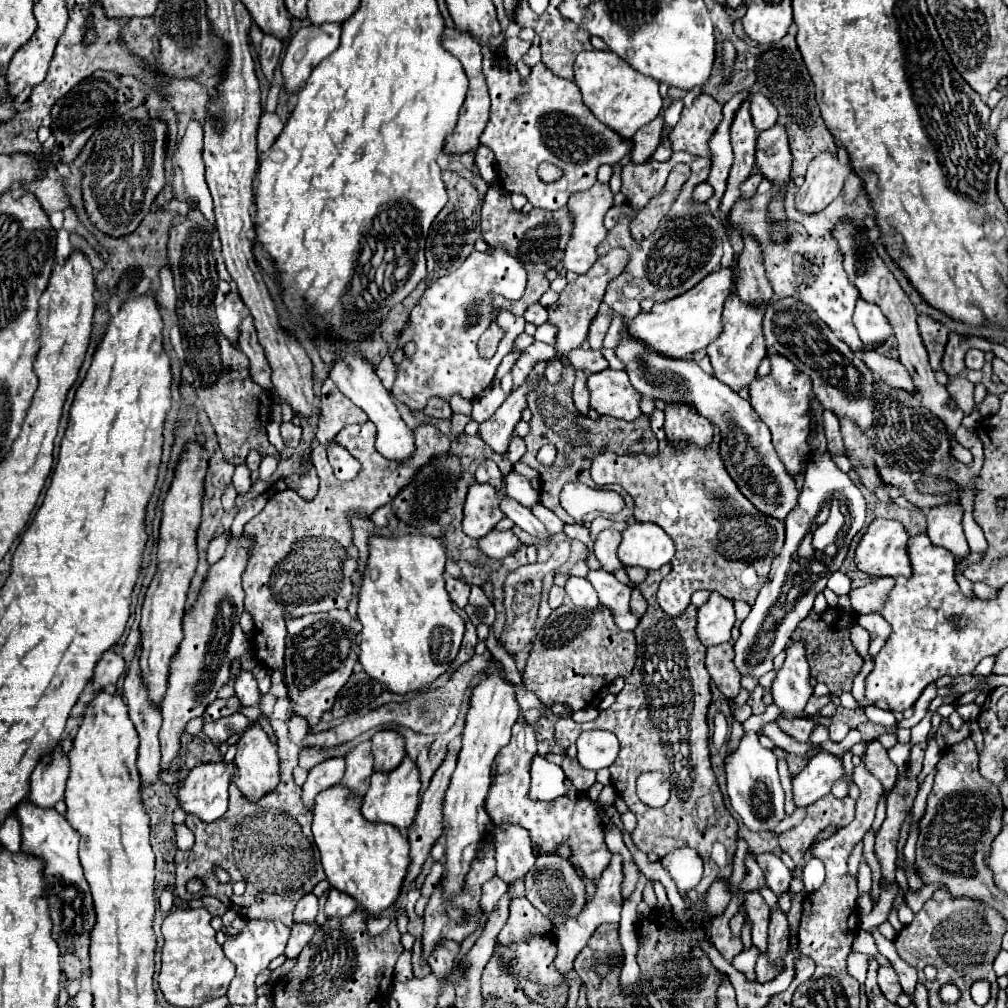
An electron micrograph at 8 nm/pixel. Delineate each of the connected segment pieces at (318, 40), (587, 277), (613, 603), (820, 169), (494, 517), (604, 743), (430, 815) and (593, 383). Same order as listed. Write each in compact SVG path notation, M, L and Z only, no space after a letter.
M328 22L326 26L308 24L290 38L282 60L284 88L290 94L298 92L306 84L312 68L338 48L340 30L342 26L336 22Z
M610 250L606 256L600 256L596 260L596 264L586 272L586 274L580 274L574 282L568 282L568 286L562 290L558 302L548 308L548 322L558 326L558 336L556 336L556 350L560 352L558 358L562 358L566 352L582 346L582 342L588 338L588 328L590 328L590 322L594 320L596 312L598 312L598 306L602 302L602 296L606 292L606 286L612 278L620 276L620 272L624 270L624 266L628 264L628 252L626 250Z
M590 570L586 580L598 592L600 602L612 610L620 630L634 630L638 626L640 620L628 610L632 590L626 584L618 582L610 572L604 572L604 570Z
M818 154L808 166L806 182L796 192L796 210L800 214L822 212L842 192L850 172L852 168L844 162L844 154Z
M472 484L464 502L462 530L470 538L484 538L500 520L504 512L500 510L500 498L490 484Z
M590 730L582 732L576 740L578 746L578 762L586 770L602 770L608 768L618 756L618 740L612 732Z
M448 756L444 758L442 766L436 770L436 774L432 776L432 782L428 786L428 790L422 794L422 804L420 804L420 810L418 810L418 816L416 820L412 822L412 826L408 828L408 840L410 840L410 866L408 866L408 874L406 874L406 880L404 880L404 890L402 894L406 892L406 888L410 886L410 882L420 874L428 854L430 854L430 848L436 844L436 840L442 836L442 804L444 804L444 794L448 790L448 782L450 782L450 776L454 772L454 766L456 766L456 756Z
M606 368L598 374L588 376L588 390L590 390L590 408L594 408L600 416L612 416L626 422L632 422L640 416L640 398L632 390L626 372L618 372Z

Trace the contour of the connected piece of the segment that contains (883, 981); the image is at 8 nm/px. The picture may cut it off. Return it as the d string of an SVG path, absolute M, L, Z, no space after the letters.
M880 966L880 968L878 968L878 986L880 986L882 994L884 994L890 1002L896 1002L898 994L902 992L900 982L898 982L898 974L894 972L892 966Z

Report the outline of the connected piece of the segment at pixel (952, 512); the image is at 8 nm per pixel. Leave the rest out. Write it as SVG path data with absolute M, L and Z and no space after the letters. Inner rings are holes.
M948 502L928 510L928 536L934 546L942 546L956 556L970 554L962 530L962 506L958 502Z

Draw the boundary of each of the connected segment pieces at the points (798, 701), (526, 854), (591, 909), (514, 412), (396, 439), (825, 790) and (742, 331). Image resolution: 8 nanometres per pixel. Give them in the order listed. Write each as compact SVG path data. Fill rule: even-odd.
M792 640L786 646L786 662L782 666L782 670L778 670L778 678L772 682L772 696L774 696L774 704L778 704L784 710L784 718L798 718L800 714L804 714L804 706L808 702L808 698L812 696L812 688L808 684L810 680L810 666L806 660L806 648L804 648L804 640Z
M496 826L494 828L494 850L496 850L496 876L508 886L524 878L534 866L536 856L530 846L528 830L522 826Z
M612 854L612 862L608 864L608 870L604 870L600 882L596 884L598 890L596 890L596 896L584 906L582 914L576 916L576 918L568 918L564 924L556 926L554 928L554 934L556 934L556 946L558 946L558 956L554 960L556 968L566 976L568 970L572 970L572 964L574 964L574 958L580 954L580 950L588 944L590 936L594 934L594 930L602 924L602 922L614 922L618 924L620 922L620 910L622 910L622 896L620 896L620 886L622 886L622 856L620 854Z
M546 362L538 364L530 376L526 378L526 384L520 386L518 390L510 392L510 396L506 398L506 402L492 414L492 418L488 418L486 422L480 424L480 438L496 452L496 454L506 454L508 450L508 442L510 436L516 428L516 424L520 422L520 414L526 408L526 394L528 388L534 386L534 382L538 382L544 376L544 366Z
M342 344L338 356L344 358L344 362L338 362L334 366L334 370L330 372L330 378L334 380L336 388L346 398L350 398L358 408L362 408L368 414L368 420L376 424L376 450L388 460L408 462L412 458L412 452L416 452L416 448L414 448L414 432L400 418L400 414L398 414L398 410L396 410L396 406L394 406L392 398L390 398L390 392L382 386L382 382L376 376L374 368L366 360L358 358L358 354L350 346Z
M828 752L816 754L808 766L792 778L792 798L796 808L806 808L830 794L832 786L839 780L848 782L848 795L858 798L858 788L853 781L848 781L842 760L834 758Z
M732 294L728 298L728 302L724 306L724 314L722 314L724 330L722 330L720 338L716 338L716 342L712 342L712 346L706 348L708 358L714 366L716 378L736 392L740 388L746 388L756 378L756 370L758 370L762 358L766 356L766 342L764 342L764 332L762 332L764 310L766 310L766 306L748 306L746 302L740 302L740 298L736 298L736 294Z

